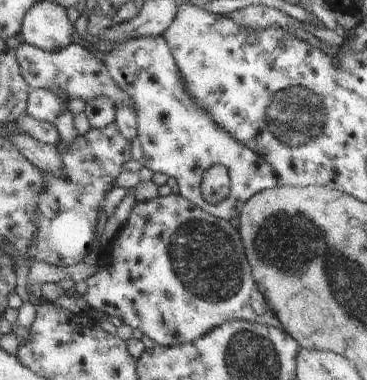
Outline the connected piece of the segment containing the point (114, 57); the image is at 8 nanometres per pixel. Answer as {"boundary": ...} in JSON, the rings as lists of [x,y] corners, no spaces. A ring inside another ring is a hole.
{"boundary":[[[132,37],[124,43],[116,43],[114,49],[103,60],[116,83],[132,95],[136,103],[138,138],[142,145],[142,163],[153,173],[166,174],[179,185],[179,194],[200,209],[229,221],[240,218],[244,207],[262,191],[278,186],[278,175],[252,149],[244,147],[240,141],[220,125],[192,99],[188,87],[180,75],[171,47],[164,37]],[[214,165],[224,165],[230,177],[231,199],[218,205],[205,201],[202,194],[204,173]]]}

